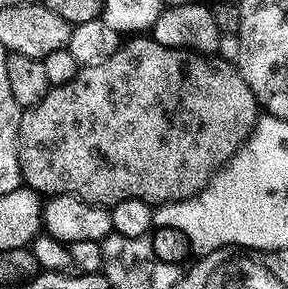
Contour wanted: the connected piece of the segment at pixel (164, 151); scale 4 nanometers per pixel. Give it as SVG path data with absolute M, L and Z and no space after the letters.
M137 35L126 40L121 48L115 50L103 63L95 63L81 67L70 82L54 85L39 103L24 110L19 123L19 139L17 154L21 168L21 180L38 195L58 197L64 193L89 201L93 205L111 207L115 203L123 203L123 199L143 199L148 205L166 205L172 201L183 201L194 197L202 189L209 186L210 181L220 174L226 165L242 152L243 146L253 135L253 129L259 120L257 96L254 95L244 74L236 64L224 61L221 55L198 53L195 49L172 49L163 47L163 43L155 43L152 36Z

